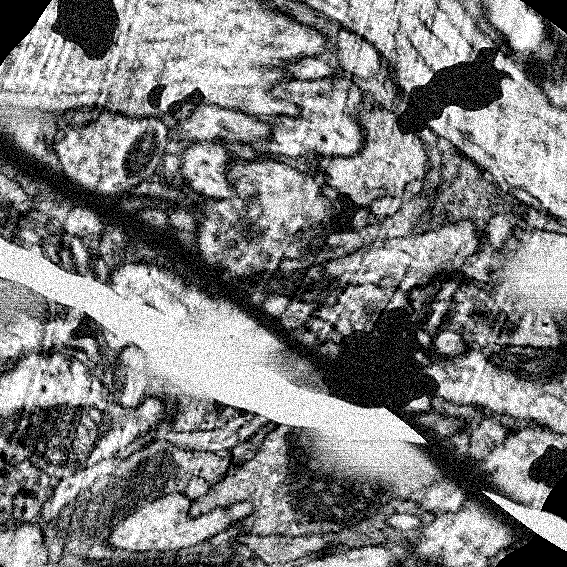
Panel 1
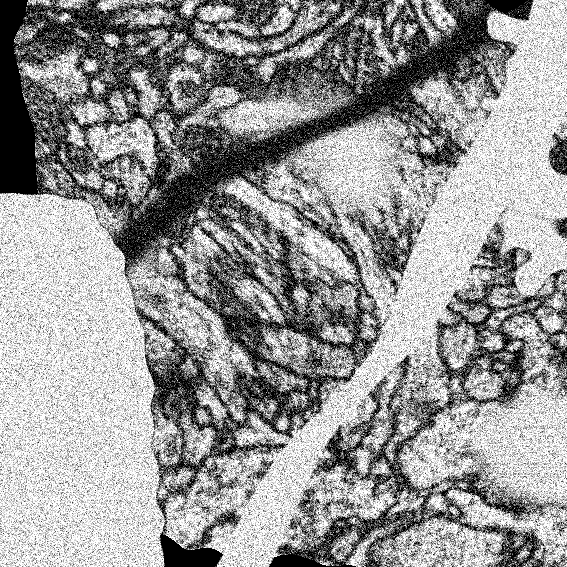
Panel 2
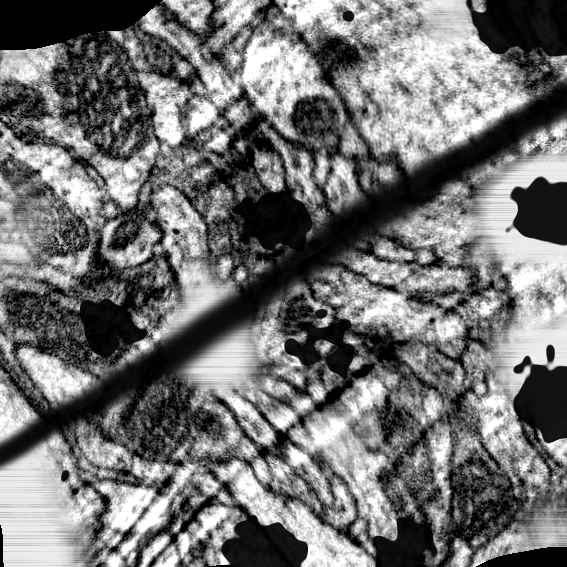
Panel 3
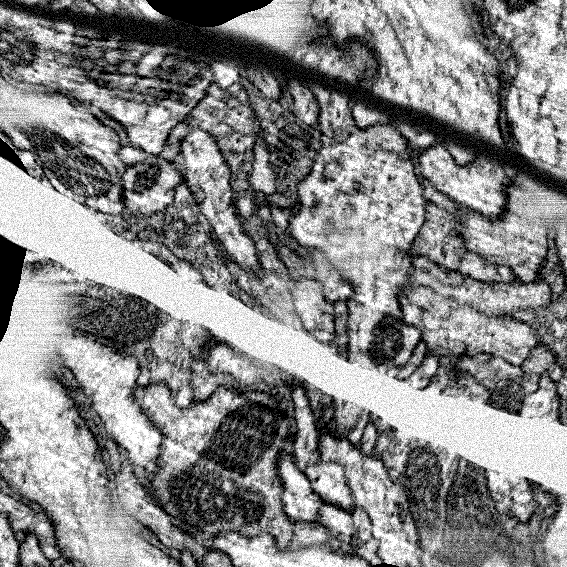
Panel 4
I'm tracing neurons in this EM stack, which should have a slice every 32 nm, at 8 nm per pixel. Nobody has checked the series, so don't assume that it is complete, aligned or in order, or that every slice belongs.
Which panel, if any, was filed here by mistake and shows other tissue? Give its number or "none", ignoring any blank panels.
2

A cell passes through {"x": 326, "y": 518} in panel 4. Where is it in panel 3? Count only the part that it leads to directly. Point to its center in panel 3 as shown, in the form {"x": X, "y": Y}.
{"x": 304, "y": 465}

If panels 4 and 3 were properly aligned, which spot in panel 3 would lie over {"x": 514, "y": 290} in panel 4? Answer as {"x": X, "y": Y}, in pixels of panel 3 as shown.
{"x": 439, "y": 275}

